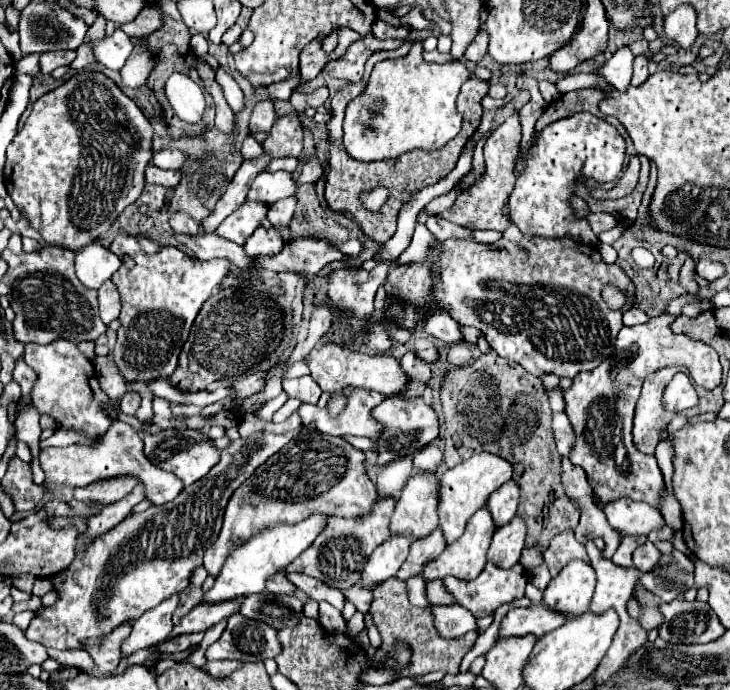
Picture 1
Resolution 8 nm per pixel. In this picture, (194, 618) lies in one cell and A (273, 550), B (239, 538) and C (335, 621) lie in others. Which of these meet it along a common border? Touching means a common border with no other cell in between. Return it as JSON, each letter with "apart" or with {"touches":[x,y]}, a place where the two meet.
{"A":{"touches":[224,600]},"B":"apart","C":"apart"}

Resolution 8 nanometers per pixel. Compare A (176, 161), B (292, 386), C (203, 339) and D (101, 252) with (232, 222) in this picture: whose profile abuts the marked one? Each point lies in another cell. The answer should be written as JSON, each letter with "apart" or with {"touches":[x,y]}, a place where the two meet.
{"A":"apart","B":"apart","C":"apart","D":"apart"}

